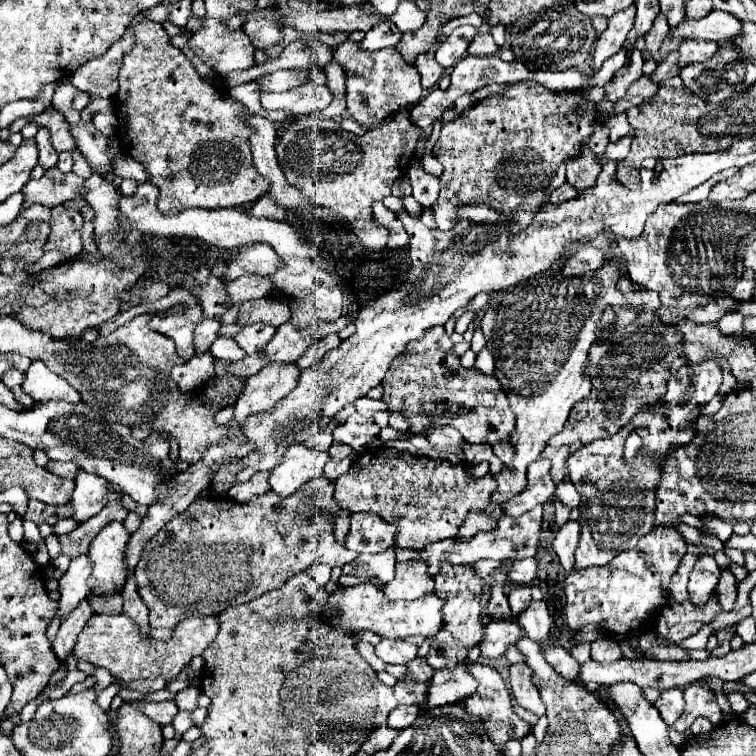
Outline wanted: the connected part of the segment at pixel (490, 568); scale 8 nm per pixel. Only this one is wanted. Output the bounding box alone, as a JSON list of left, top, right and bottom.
[475,560,501,578]

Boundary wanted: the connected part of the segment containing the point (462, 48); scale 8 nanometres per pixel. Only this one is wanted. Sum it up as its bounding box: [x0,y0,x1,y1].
[435,26,477,68]

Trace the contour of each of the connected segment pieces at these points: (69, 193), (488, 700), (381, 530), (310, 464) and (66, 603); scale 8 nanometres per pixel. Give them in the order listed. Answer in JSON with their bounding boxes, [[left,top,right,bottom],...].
[[25,168,85,206],[460,664,531,746],[347,512,399,552],[271,444,329,498],[57,554,91,622]]

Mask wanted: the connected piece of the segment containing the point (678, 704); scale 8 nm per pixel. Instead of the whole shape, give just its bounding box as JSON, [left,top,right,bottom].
[653,690,685,726]

